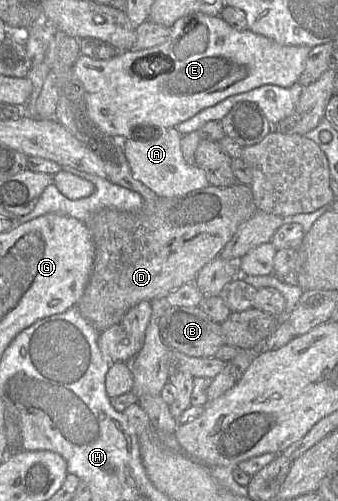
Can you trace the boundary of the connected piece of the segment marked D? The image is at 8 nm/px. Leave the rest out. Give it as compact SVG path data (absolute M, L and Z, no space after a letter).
M238 182L230 187L216 187L208 185L207 187L192 191L180 197L160 197L156 202L144 202L142 208L135 212L124 212L114 208L103 208L99 210L89 219L88 222L84 222L88 226L93 238L95 258L92 272L90 274L90 278L84 290L83 296L76 305L80 314L100 333L112 325L119 324L125 313L139 302L150 302L155 298L165 298L171 291L187 283L194 282L198 272L207 263L219 256L221 250L230 241L237 228L244 221L249 219L257 210L258 209L254 202L251 187Z

